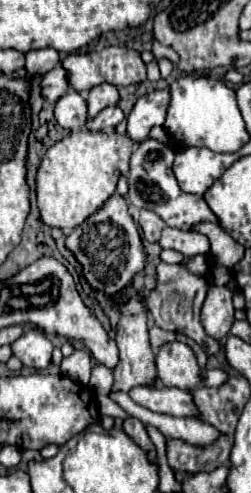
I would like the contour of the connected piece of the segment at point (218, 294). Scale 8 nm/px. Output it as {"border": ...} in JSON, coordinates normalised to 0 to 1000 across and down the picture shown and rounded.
{"border":[[[837,580],[805,621],[797,649],[821,677],[853,690],[884,690],[908,682],[932,653],[924,588],[908,580]]]}

